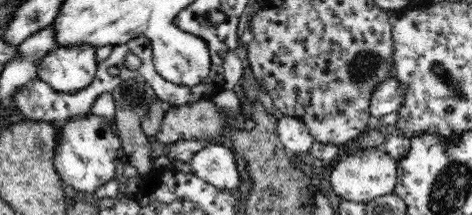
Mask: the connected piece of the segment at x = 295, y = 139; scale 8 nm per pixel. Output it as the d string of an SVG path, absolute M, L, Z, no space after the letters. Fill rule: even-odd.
M282 117L277 122L277 135L289 154L308 153L315 146L315 139L304 121Z

